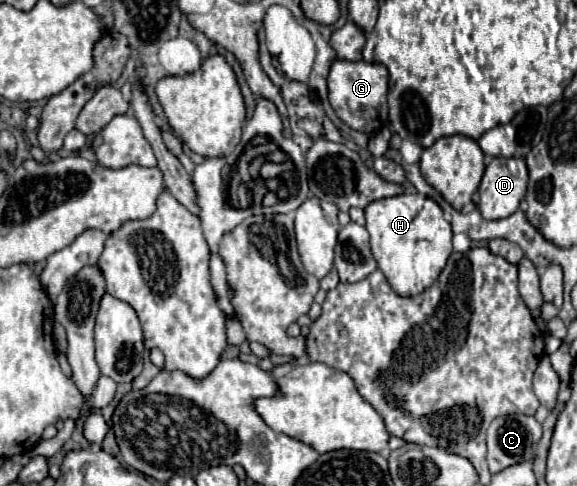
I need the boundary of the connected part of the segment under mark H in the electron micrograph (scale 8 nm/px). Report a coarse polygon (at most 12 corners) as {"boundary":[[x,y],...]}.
{"boundary":[[419,193],[365,207],[377,269],[401,297],[445,267],[451,227]]}

